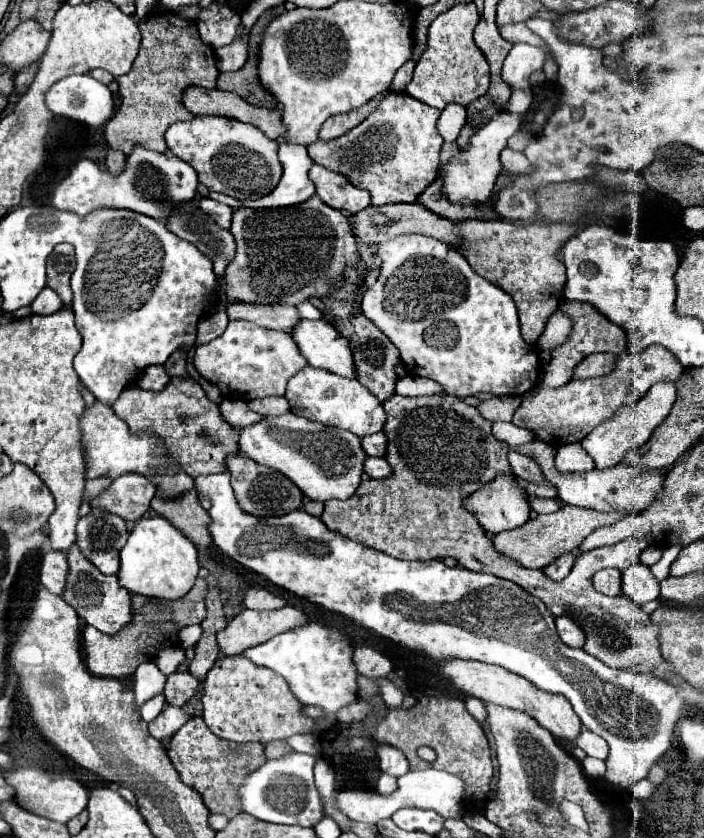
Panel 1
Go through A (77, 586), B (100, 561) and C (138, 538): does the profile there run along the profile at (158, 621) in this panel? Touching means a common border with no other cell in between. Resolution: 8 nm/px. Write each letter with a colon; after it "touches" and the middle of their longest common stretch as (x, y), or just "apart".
A: touches (121, 629)
B: apart
C: touches (167, 599)

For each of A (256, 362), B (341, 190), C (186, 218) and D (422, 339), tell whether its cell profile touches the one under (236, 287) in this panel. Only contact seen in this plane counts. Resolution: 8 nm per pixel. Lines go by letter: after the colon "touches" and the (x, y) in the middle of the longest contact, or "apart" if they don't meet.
A: apart
B: touches (329, 205)
C: touches (235, 251)
D: touches (365, 291)

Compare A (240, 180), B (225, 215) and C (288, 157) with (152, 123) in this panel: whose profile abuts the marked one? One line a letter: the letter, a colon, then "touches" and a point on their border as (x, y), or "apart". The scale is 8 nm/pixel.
A: touches (168, 128)
B: apart
C: apart

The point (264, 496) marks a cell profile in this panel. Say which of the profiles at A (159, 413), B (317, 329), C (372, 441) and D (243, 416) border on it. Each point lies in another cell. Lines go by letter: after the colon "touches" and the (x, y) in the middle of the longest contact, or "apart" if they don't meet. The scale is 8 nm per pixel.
A: touches (228, 456)
B: apart
C: apart
D: apart

